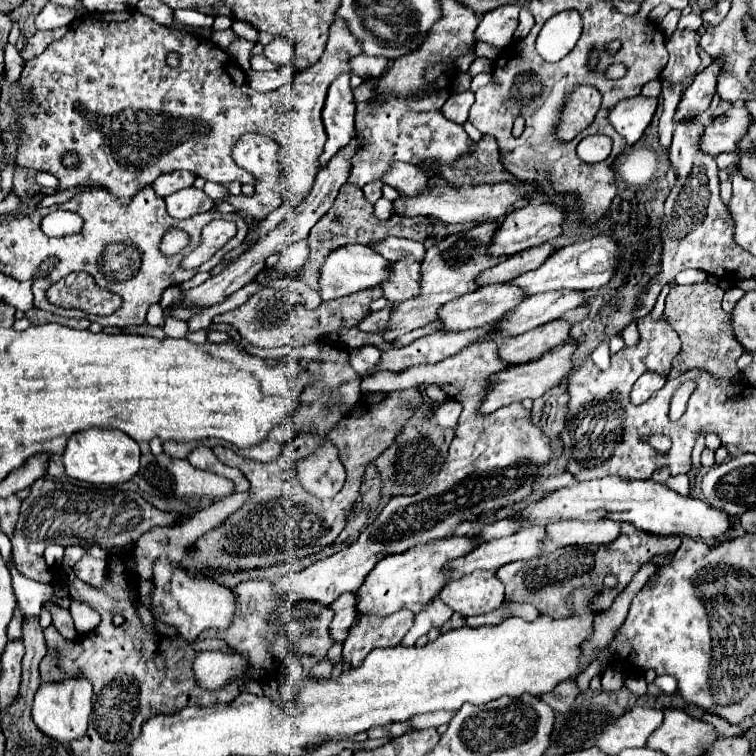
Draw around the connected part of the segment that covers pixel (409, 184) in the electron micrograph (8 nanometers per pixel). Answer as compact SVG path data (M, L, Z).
M392 163L392 167L384 173L382 181L408 197L428 187L428 177L424 177L424 173L420 173L420 169L410 163Z

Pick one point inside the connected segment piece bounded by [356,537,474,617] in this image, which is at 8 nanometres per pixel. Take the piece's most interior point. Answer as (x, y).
(410, 580)

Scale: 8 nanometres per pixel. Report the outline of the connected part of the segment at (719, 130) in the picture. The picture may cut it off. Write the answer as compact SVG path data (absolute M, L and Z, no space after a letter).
M732 105L724 115L704 127L700 135L700 149L712 157L734 151L736 141L744 135L744 129L748 129L748 121L752 121L752 117L746 113L744 105Z

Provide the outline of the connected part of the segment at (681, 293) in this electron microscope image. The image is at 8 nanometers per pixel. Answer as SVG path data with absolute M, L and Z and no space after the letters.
M710 283L672 285L666 297L666 319L678 333L682 341L682 349L672 361L670 377L690 369L702 369L714 377L734 377L740 373L736 367L736 359L744 353L744 349L732 333L730 315L724 313L720 307L722 295L724 289Z

